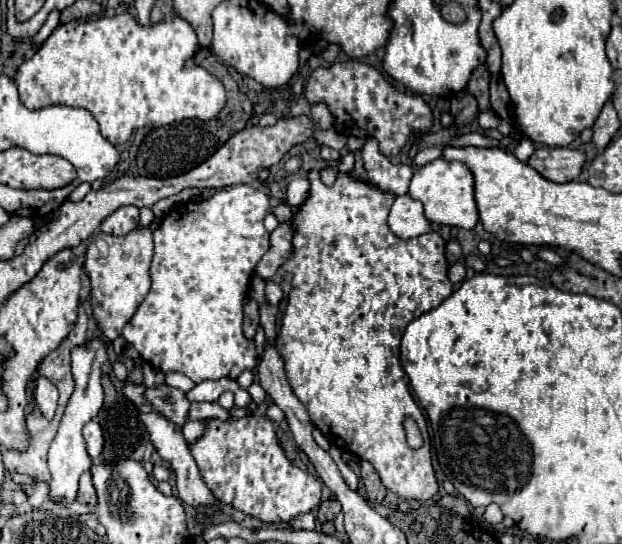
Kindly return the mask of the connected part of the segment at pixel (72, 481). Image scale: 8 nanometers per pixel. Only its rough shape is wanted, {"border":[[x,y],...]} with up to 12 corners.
{"border":[[103,336],[71,350],[75,390],[49,448],[51,500],[91,468],[81,430],[103,406]]}

